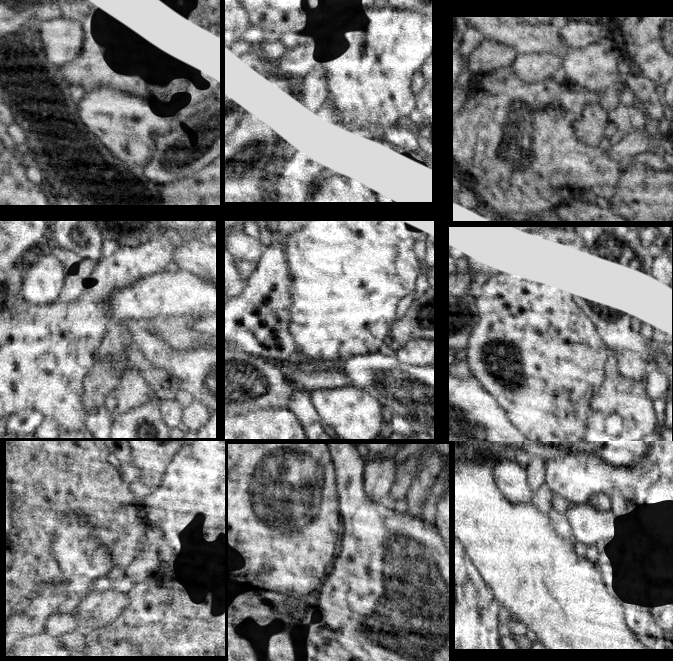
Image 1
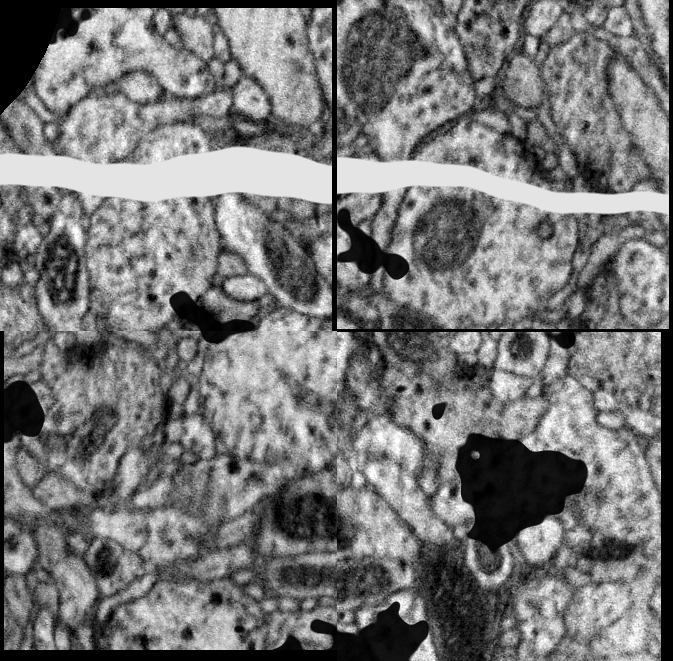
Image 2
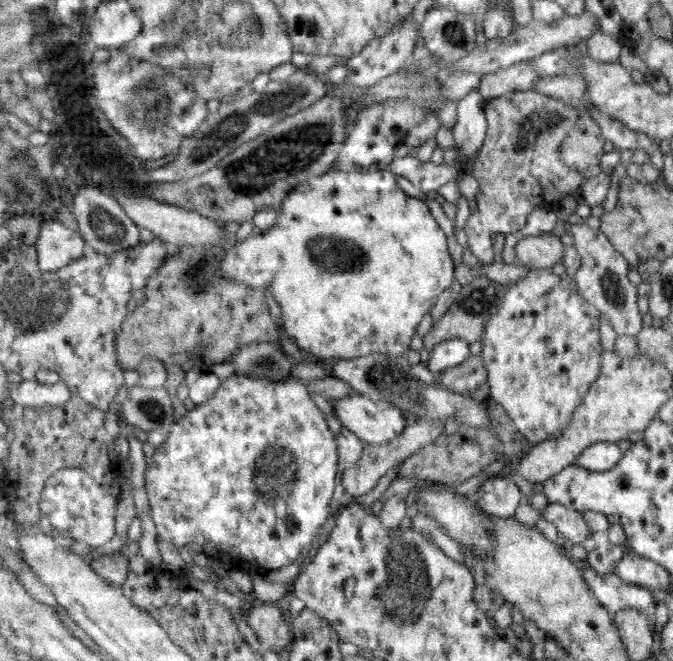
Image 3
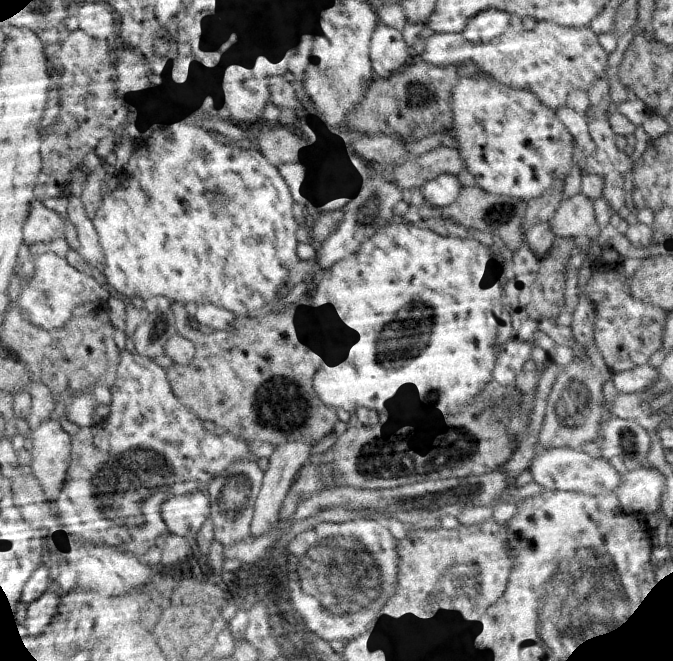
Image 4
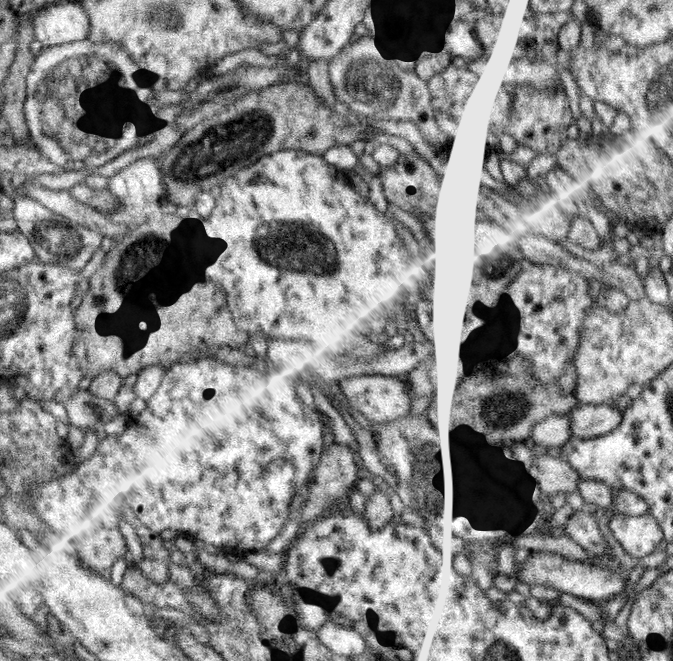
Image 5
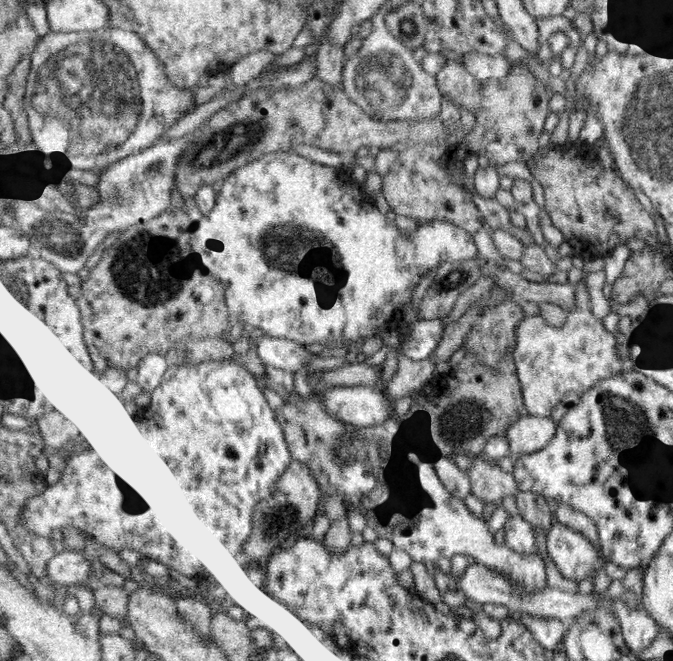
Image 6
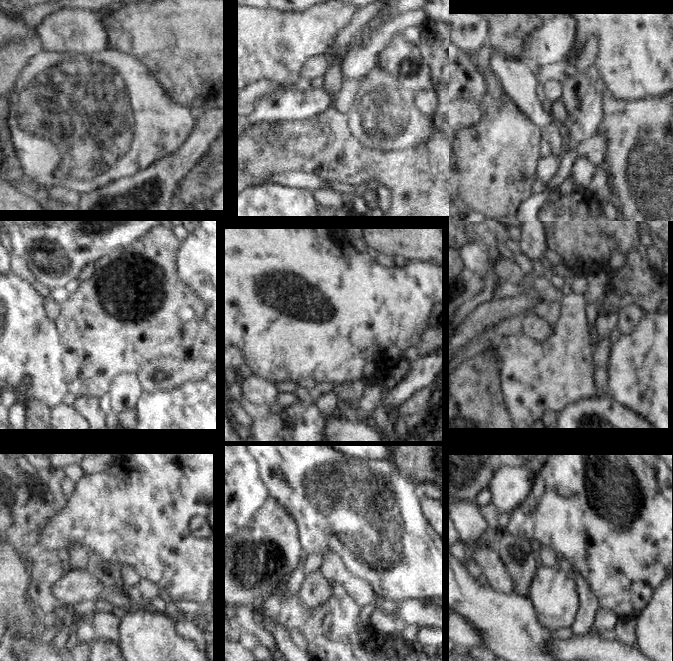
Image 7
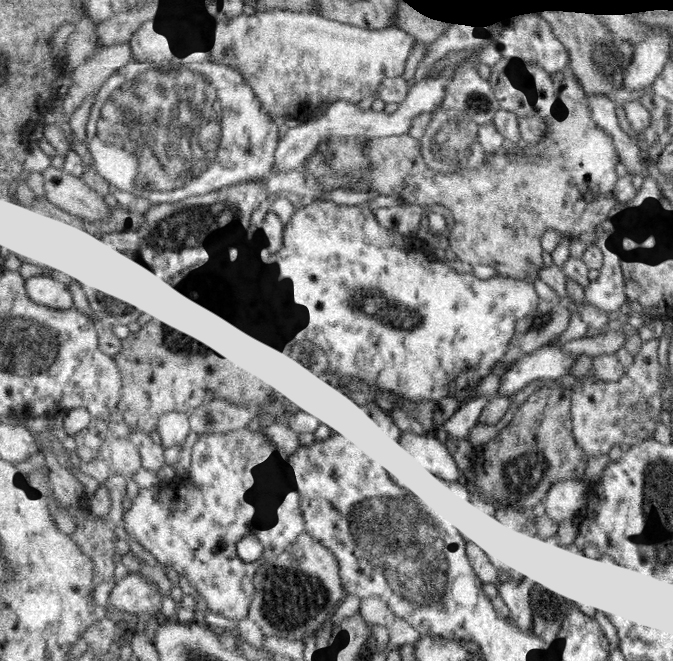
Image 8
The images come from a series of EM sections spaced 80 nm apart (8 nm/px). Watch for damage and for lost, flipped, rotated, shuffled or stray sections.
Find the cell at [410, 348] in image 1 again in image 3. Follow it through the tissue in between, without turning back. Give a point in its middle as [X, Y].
[453, 353]

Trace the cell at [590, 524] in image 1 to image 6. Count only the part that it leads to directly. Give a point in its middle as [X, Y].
[489, 482]

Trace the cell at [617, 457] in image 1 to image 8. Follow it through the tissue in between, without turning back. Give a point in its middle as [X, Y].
[567, 500]

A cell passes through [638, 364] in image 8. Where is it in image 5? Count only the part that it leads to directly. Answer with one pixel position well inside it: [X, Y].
[634, 347]

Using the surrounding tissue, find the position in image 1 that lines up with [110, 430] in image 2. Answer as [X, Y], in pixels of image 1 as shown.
[505, 140]

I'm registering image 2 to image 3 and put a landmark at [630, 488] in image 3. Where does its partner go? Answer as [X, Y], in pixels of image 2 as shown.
[131, 50]

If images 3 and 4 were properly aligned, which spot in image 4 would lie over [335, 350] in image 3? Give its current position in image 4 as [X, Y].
[344, 264]

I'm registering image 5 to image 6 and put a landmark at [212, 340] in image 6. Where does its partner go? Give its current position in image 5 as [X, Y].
[214, 343]

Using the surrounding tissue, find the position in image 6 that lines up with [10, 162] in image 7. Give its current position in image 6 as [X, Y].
[19, 144]

